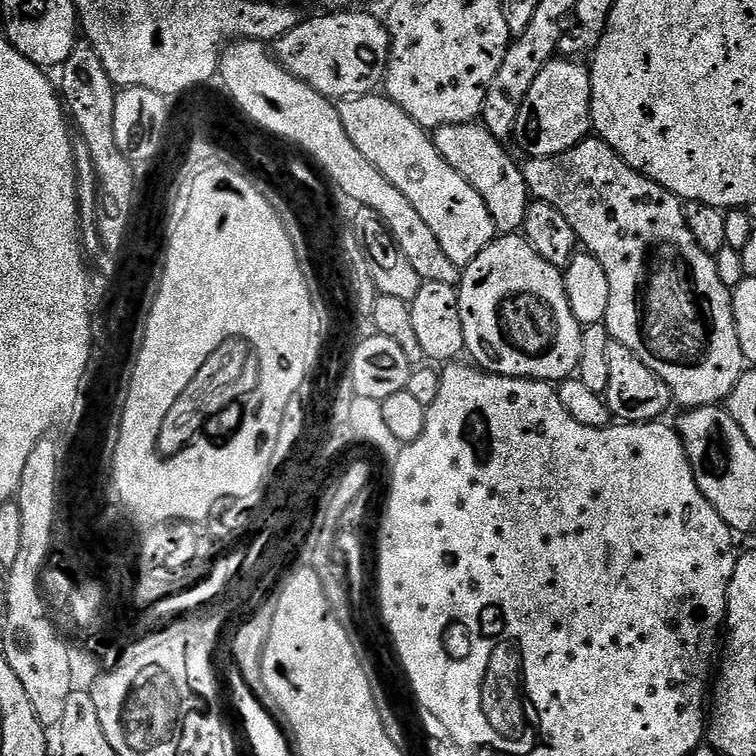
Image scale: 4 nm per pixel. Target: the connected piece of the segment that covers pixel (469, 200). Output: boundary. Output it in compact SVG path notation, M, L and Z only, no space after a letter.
M387 95L345 98L339 101L338 107L350 142L354 142L354 146L358 146L358 150L362 150L362 154L406 194L406 198L410 198L414 210L422 214L426 226L430 226L430 231L438 238L446 258L461 270L467 268L498 235L490 210L486 210L486 202L482 202L482 194L438 154L435 139L423 126L414 122L414 118Z

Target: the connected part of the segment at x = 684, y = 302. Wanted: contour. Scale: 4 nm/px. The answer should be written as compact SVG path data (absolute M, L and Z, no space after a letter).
M589 138L577 148L557 156L533 156L522 164L524 181L537 201L549 203L574 228L587 255L602 262L610 281L610 306L603 324L613 341L626 350L634 350L666 386L670 386L675 403L689 410L723 405L734 390L738 378L746 371L742 346L734 322L732 294L720 277L717 261L690 234L684 217L685 201L667 192L658 182L636 172L605 140Z

